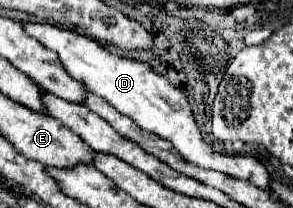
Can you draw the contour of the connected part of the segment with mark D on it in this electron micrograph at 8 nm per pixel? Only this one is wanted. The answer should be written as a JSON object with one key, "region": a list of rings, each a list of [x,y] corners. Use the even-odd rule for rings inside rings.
{"region":[[[25,24],[23,28],[25,32],[29,32],[29,36],[37,38],[43,46],[47,46],[49,50],[61,56],[61,62],[65,64],[65,70],[69,72],[69,76],[77,76],[77,80],[85,80],[85,84],[89,84],[89,92],[109,100],[121,114],[137,122],[137,126],[175,144],[177,152],[185,156],[185,160],[189,160],[191,164],[199,168],[217,170],[227,176],[247,180],[259,188],[269,190],[269,174],[257,158],[223,156],[203,142],[199,126],[195,124],[195,116],[187,102],[187,96],[179,88],[175,88],[165,76],[157,74],[149,64],[123,58],[115,52],[109,52],[93,38],[55,28],[51,24]]]}

